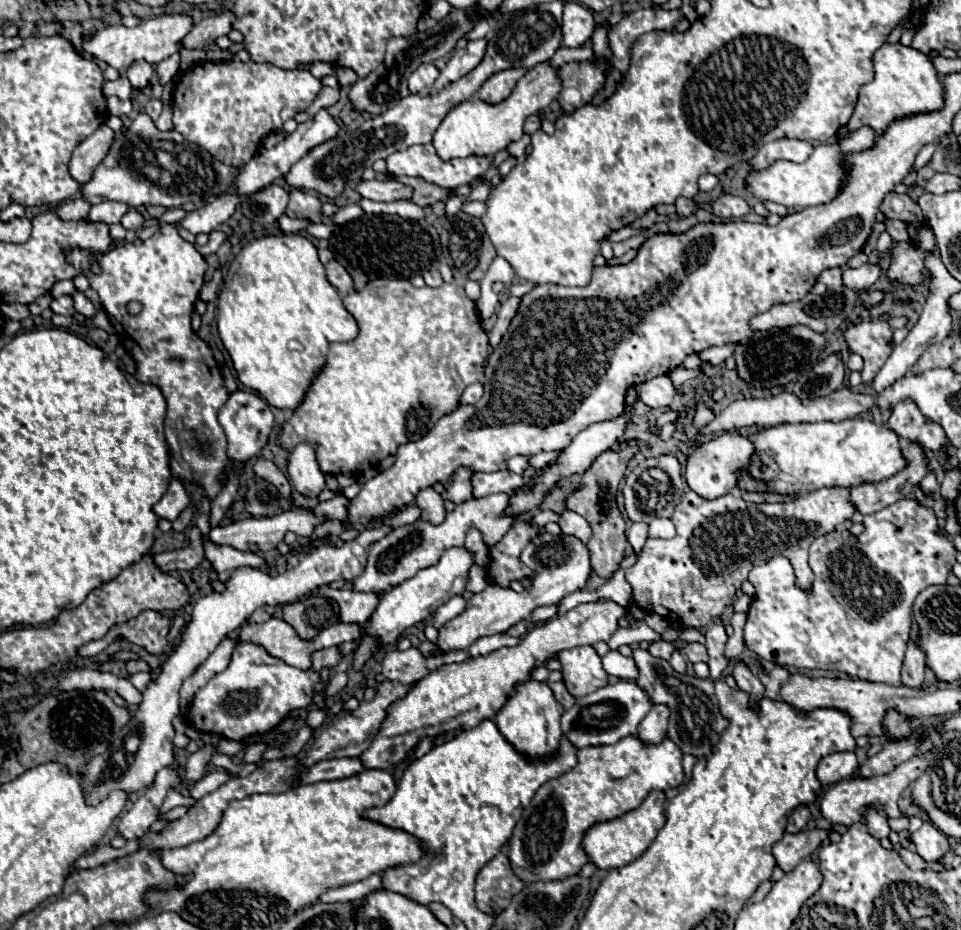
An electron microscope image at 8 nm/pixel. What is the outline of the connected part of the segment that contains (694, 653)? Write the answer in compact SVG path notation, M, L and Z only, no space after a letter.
M681 640L681 646L683 646L683 652L685 652L687 660L691 660L693 664L697 664L697 662L707 662L707 660L709 660L707 648L705 648L703 644L689 644L689 642Z

